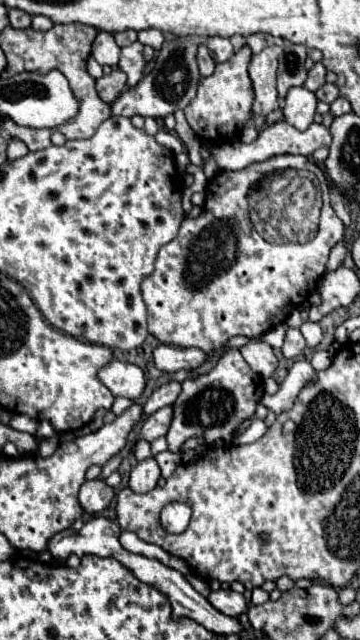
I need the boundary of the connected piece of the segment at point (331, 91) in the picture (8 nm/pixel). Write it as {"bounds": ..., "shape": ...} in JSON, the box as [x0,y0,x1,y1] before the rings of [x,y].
{"bounds":[315,84,339,104],"shape":[[[323,84],[315,94],[317,94],[317,98],[319,98],[321,102],[331,104],[331,102],[339,96],[339,90],[337,90],[337,86],[335,86],[335,84]]]}

